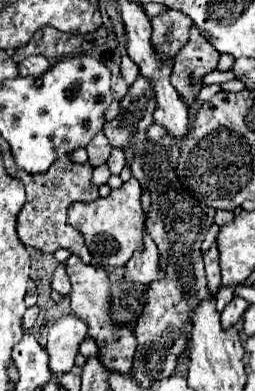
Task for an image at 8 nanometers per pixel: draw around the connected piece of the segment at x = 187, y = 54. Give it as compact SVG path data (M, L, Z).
M194 25L190 41L180 49L172 67L172 85L186 105L192 105L198 99L198 93L204 87L202 79L216 69L218 57L220 53L216 53Z

